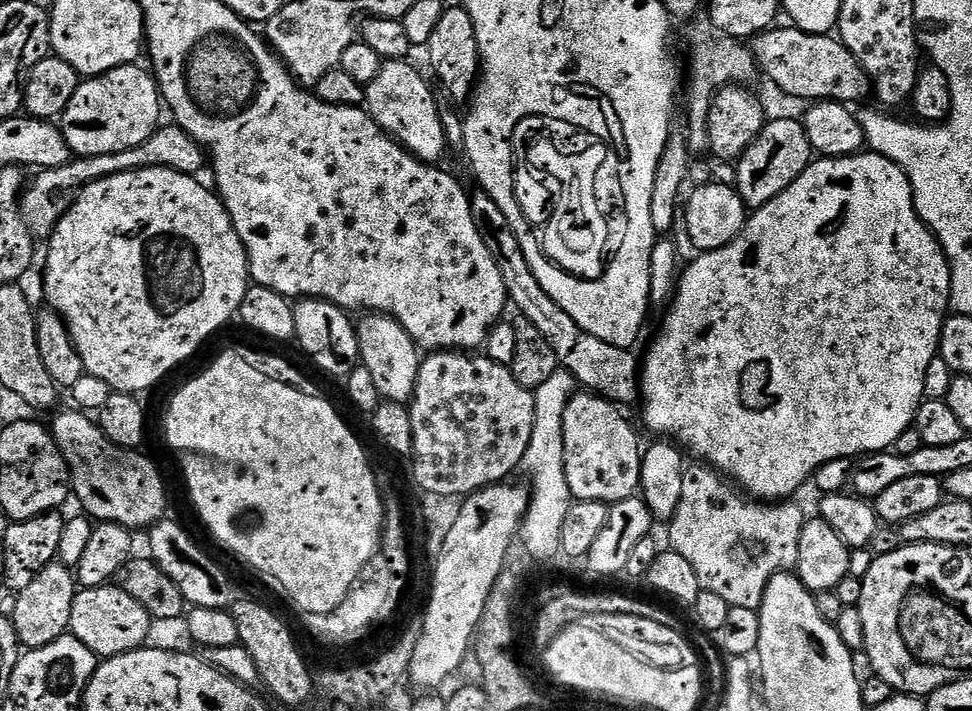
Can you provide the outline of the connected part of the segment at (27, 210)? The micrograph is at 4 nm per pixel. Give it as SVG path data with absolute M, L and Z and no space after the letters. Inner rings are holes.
M175 124L163 125L142 146L130 150L115 152L110 155L77 157L62 167L43 169L21 193L20 215L24 224L32 232L35 239L48 239L66 210L76 201L77 195L87 184L92 184L102 177L112 177L116 173L126 173L130 170L146 168L178 169L180 173L197 175L199 168L206 164L206 156L201 145L190 138L185 131Z

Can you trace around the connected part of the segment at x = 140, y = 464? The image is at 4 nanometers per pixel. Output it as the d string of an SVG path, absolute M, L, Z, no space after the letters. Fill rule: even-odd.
M79 410L57 411L51 417L50 431L68 463L70 488L80 499L85 513L93 521L121 524L129 530L151 529L165 519L168 496L160 472L136 450L120 450L104 436L104 431L91 415ZM57 415L57 416L56 416ZM56 416L56 417L55 417ZM117 455L117 456L116 456Z

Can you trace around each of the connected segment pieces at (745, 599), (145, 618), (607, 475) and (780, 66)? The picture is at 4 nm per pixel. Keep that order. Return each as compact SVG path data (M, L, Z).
M704 464L689 465L683 474L681 499L669 521L671 551L681 554L698 575L703 591L719 595L731 608L759 611L770 578L779 572L793 571L798 560L801 530L806 523L800 507L794 502L762 505L742 495L715 469Z
M115 586L85 588L77 591L70 610L70 632L78 637L98 658L121 656L136 648L143 648L152 624L151 614L130 594Z
M577 394L566 406L566 414L562 418L564 465L566 482L576 500L602 502L611 506L639 493L642 443L636 437L635 430L628 425L627 418L619 411L623 412L615 403L596 394Z
M774 26L750 42L757 69L786 94L807 102L833 100L855 105L871 95L871 80L857 58L837 37L810 35L795 26Z

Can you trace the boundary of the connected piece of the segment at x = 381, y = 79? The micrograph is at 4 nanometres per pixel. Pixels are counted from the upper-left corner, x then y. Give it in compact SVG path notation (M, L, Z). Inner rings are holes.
M407 59L385 60L381 63L378 76L366 86L366 111L378 127L387 132L406 151L417 156L425 164L435 165L440 155L446 152L444 127L440 121L441 105L424 76L408 64Z

